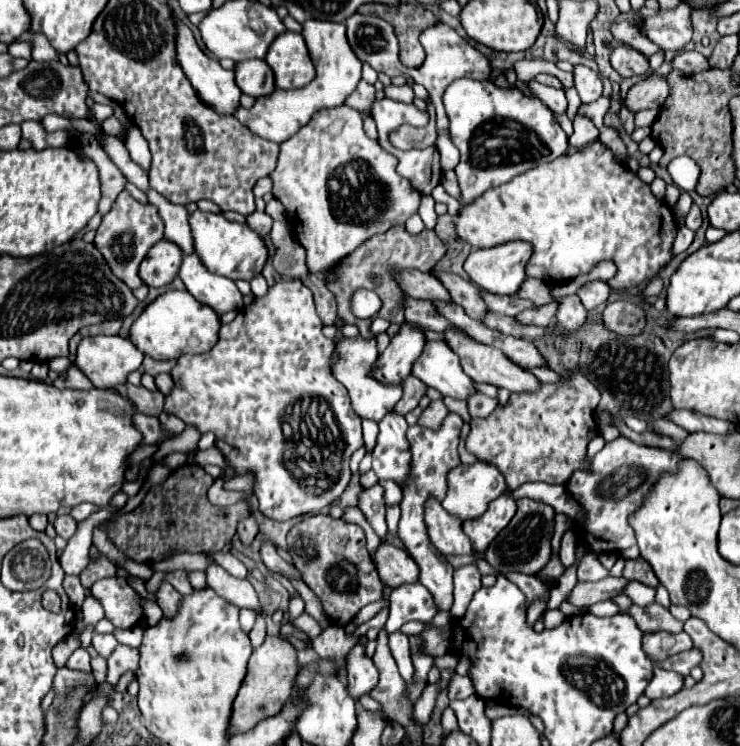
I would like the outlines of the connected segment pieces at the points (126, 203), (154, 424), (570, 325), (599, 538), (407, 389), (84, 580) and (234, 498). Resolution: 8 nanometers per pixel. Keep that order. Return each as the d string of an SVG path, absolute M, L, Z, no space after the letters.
M120 192L116 202L112 204L112 210L102 216L102 222L96 230L94 246L102 252L110 270L114 272L114 276L120 278L122 282L126 282L126 286L130 286L134 290L144 284L138 278L140 262L144 260L146 252L154 246L154 242L158 242L162 238L164 238L164 224L158 216L156 206L152 206L152 204L144 206L138 200L134 200L128 192Z
M142 412L134 414L134 426L138 430L142 430L144 436L144 444L162 444L164 440L168 440L170 436L164 434L158 416L146 416Z
M566 296L560 302L558 314L556 314L556 322L560 326L564 326L566 330L578 330L578 326L582 326L582 322L586 322L586 308L580 302L578 296Z
M618 436L616 440L608 442L592 460L590 470L576 470L570 480L566 482L566 490L572 494L572 498L582 504L588 512L586 522L582 524L582 540L588 542L584 558L578 566L580 580L602 580L608 576L608 570L594 558L594 552L618 552L622 548L634 546L634 530L628 526L630 514L642 506L646 494L650 494L650 488L658 482L658 478L666 474L676 474L680 462L686 460L680 452L664 450L664 448L652 448L642 446L626 436Z
M412 374L406 378L406 382L402 382L402 386L404 386L404 396L402 396L402 400L396 404L396 412L398 414L408 414L410 410L414 410L416 406L418 406L418 402L420 402L420 398L422 396L426 396L426 386L422 386L422 382L418 382L418 378L414 378Z
M101 554L96 562L90 561L88 566L81 572L80 581L84 588L90 588L94 582L106 577L115 576L118 568Z
M218 478L218 480L210 486L210 490L208 490L208 498L210 498L210 502L216 504L216 506L228 506L236 504L240 502L240 500L244 500L244 498L248 498L248 494L244 494L244 492L241 491L224 490L224 480Z

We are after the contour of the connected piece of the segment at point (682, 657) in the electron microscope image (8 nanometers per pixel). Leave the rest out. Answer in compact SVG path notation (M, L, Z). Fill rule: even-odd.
M690 648L690 650L684 650L684 652L676 654L676 656L666 658L666 660L662 662L662 666L664 666L666 670L678 672L678 674L682 674L682 676L688 676L690 670L700 664L700 660L702 660L702 652L700 652L698 648Z

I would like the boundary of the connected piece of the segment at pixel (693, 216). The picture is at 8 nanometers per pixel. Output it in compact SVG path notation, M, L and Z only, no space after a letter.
M695 203L692 204L685 220L685 226L690 230L696 232L702 225L703 217L701 210Z

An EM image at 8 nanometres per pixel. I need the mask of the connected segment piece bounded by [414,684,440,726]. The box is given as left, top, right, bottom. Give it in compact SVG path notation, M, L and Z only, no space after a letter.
M432 684L426 686L422 698L414 704L414 724L424 726L430 720L430 714L432 714L438 692L440 692L440 686L432 686Z

